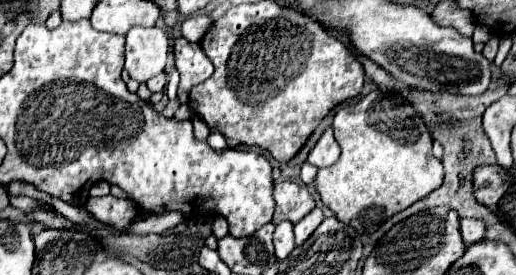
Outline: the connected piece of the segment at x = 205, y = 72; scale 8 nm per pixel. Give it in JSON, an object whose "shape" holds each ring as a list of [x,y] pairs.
{"shape":[[[185,37],[175,41],[175,67],[181,75],[177,91],[181,103],[187,103],[193,85],[203,83],[213,75],[213,63],[201,51],[199,43],[191,43]]]}

